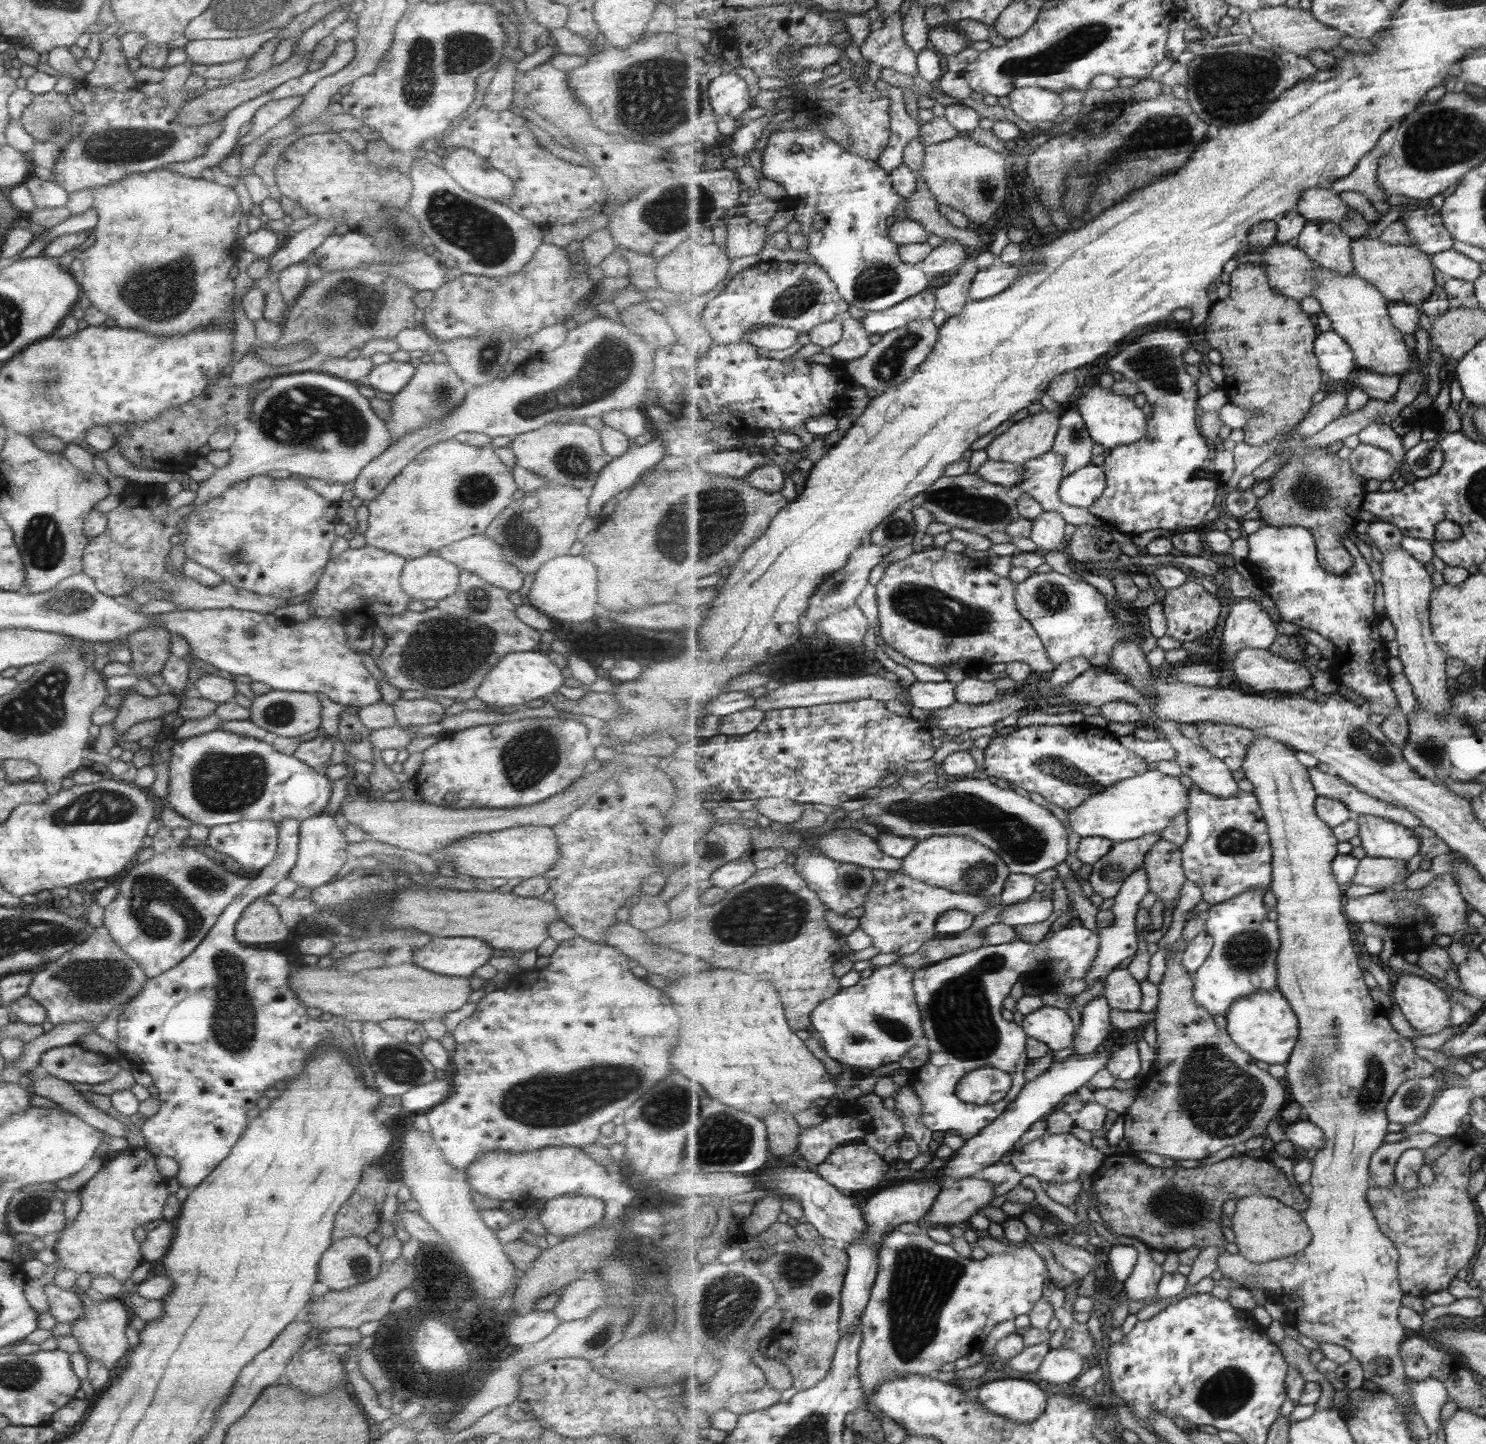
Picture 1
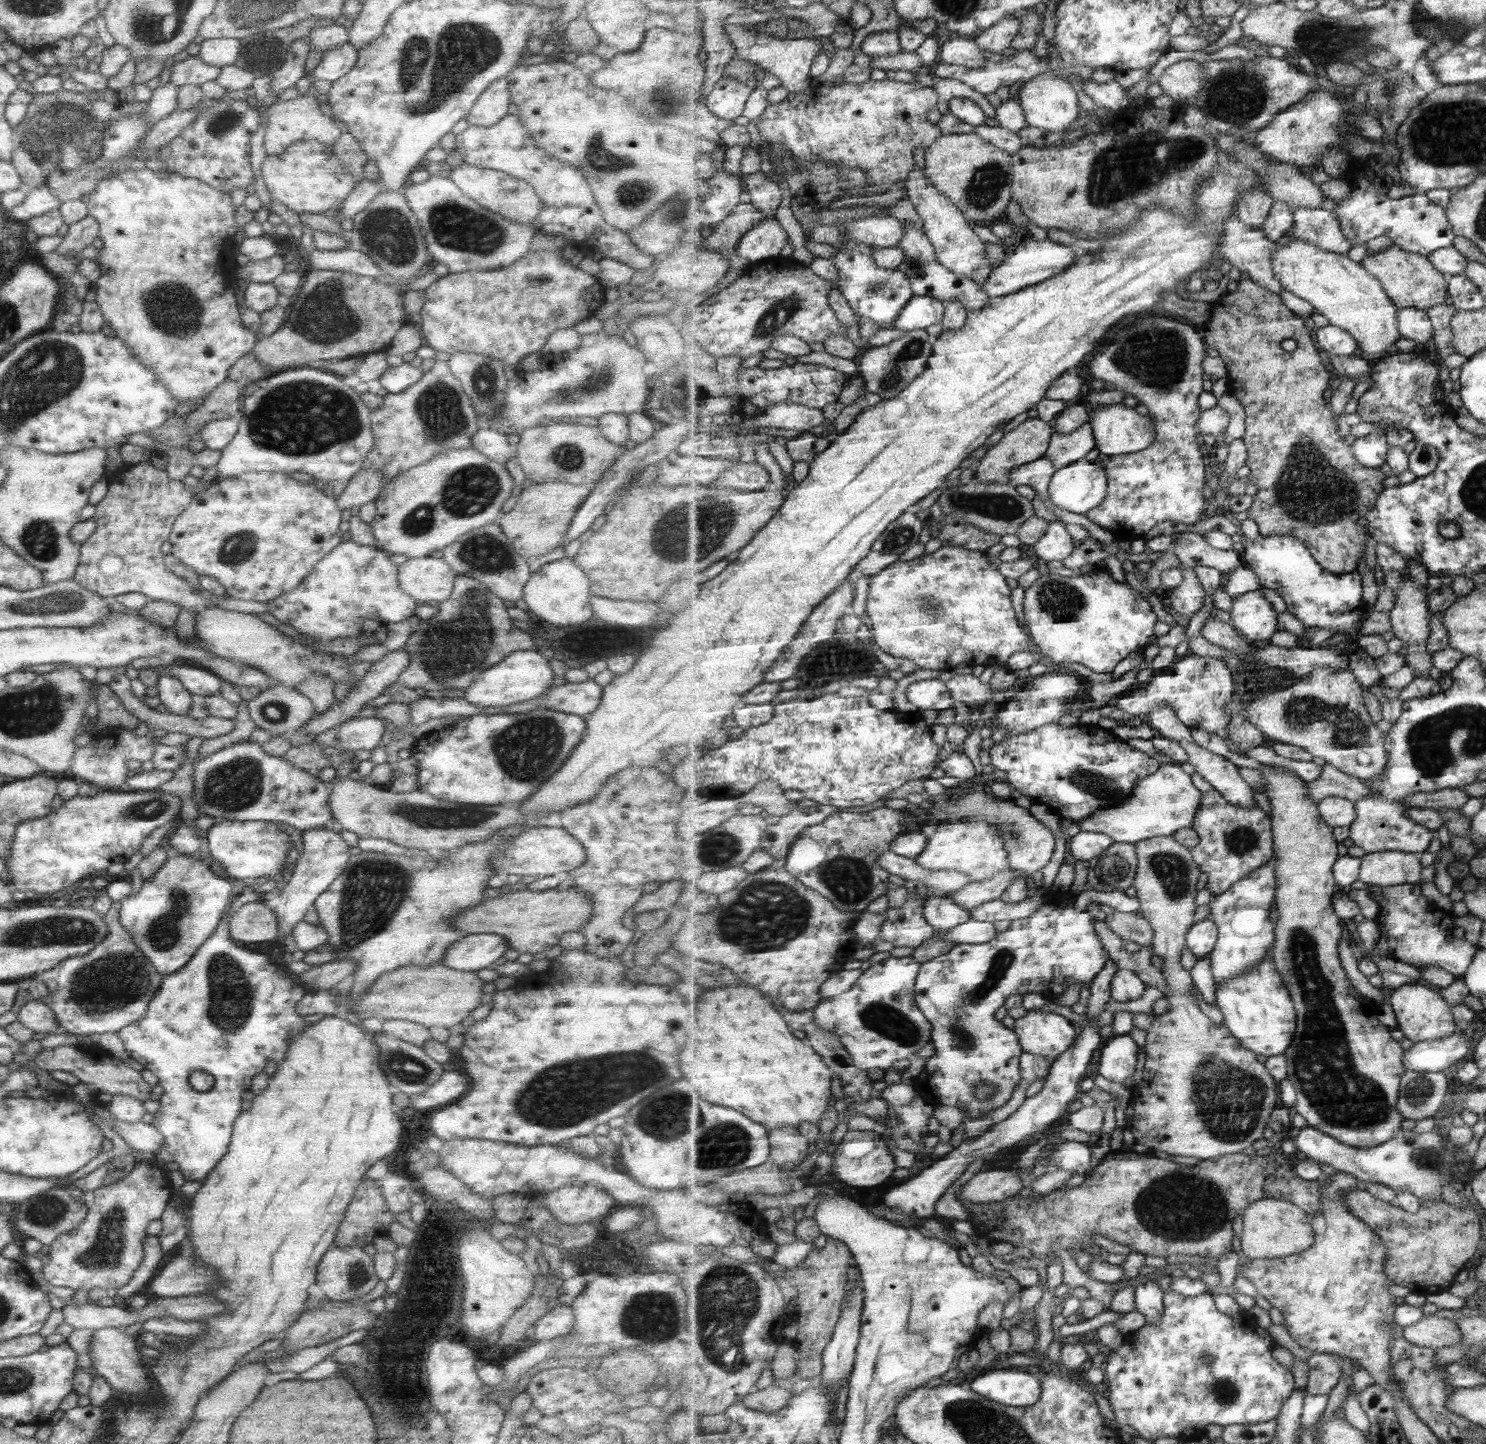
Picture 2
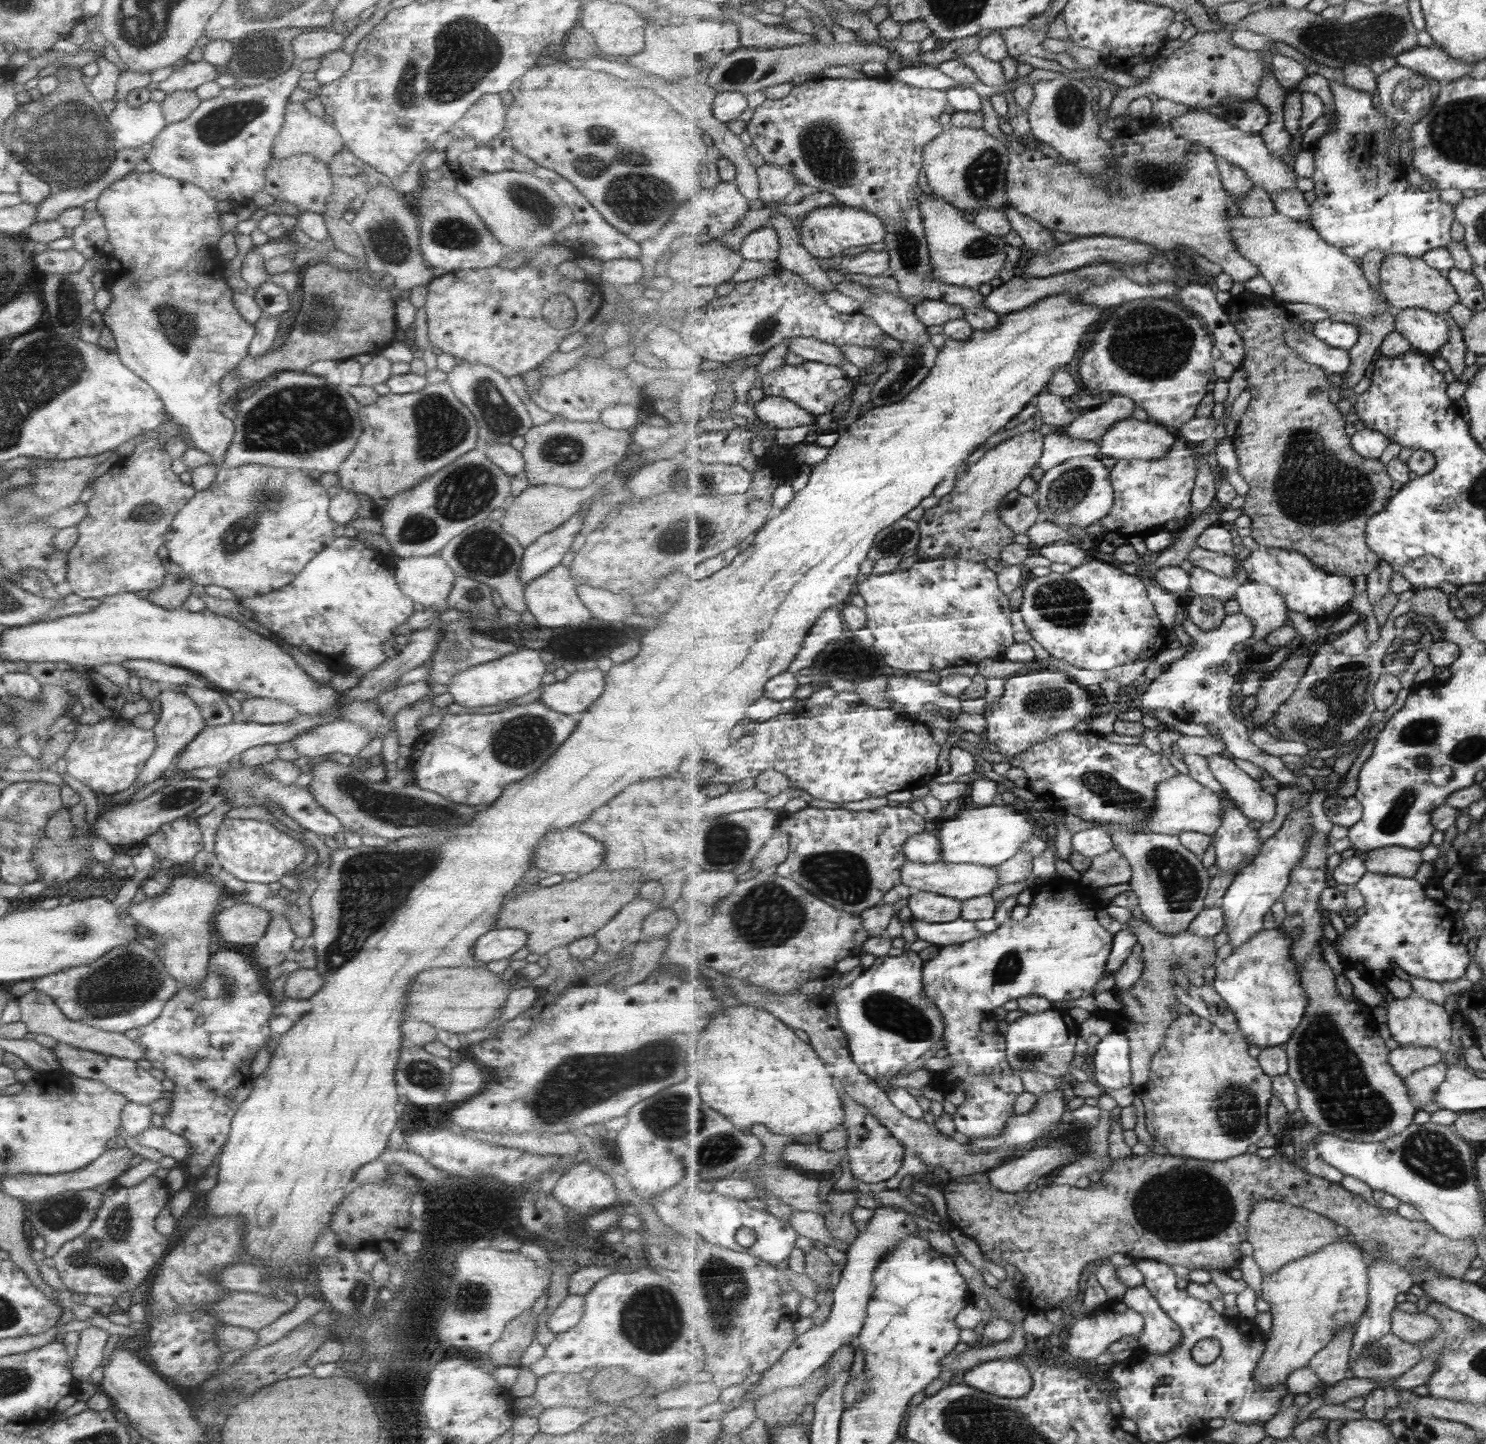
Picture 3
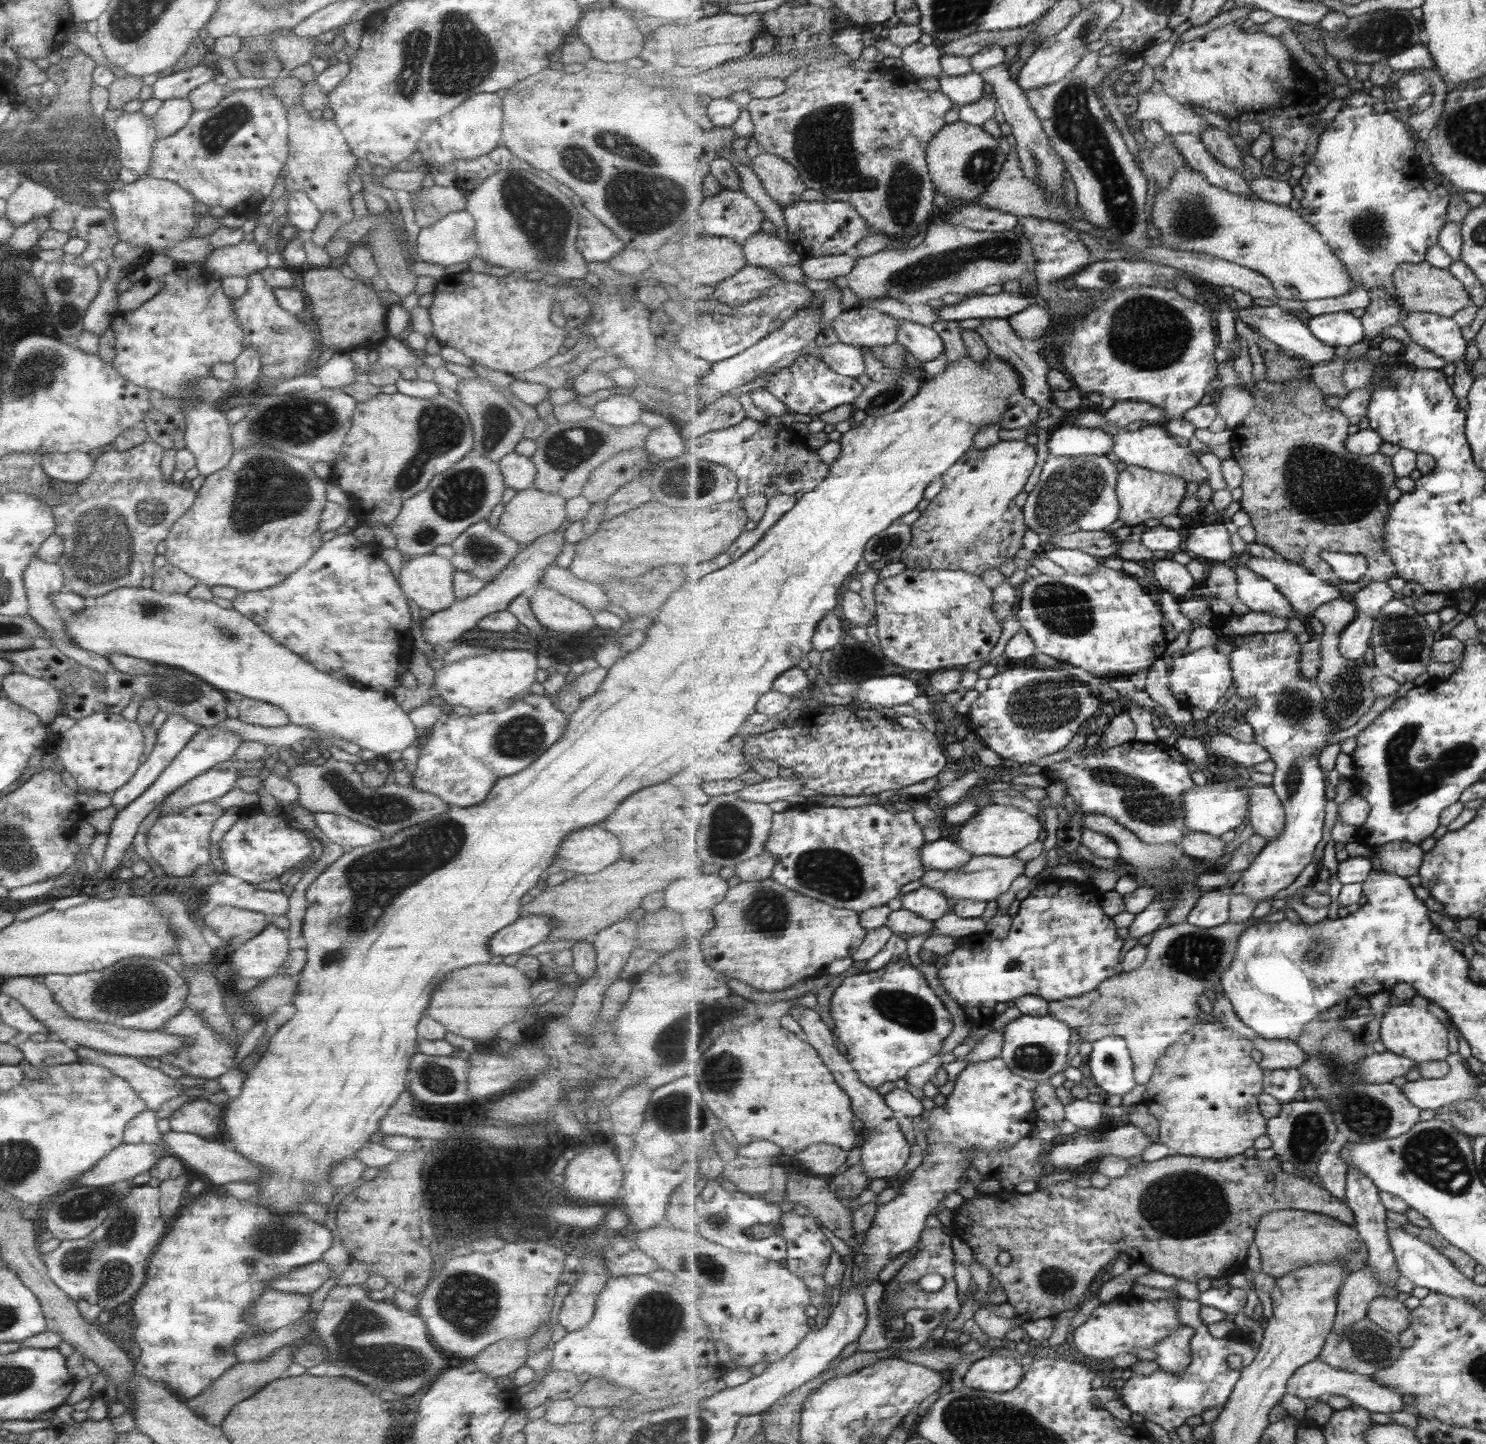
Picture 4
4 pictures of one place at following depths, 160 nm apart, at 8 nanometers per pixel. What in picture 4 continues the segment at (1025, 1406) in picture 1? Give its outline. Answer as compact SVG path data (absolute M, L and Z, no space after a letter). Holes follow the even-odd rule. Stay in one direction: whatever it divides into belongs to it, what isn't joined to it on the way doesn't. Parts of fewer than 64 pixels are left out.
M995 1355L978 1360L962 1373L964 1386L988 1392L1011 1392L1026 1376L1015 1358Z

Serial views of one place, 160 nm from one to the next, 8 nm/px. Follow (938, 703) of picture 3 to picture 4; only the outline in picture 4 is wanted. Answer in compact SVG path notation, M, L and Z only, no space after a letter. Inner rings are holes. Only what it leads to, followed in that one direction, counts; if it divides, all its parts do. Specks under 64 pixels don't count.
M877 676L858 683L856 698L863 704L894 709L901 704L911 704L919 696L919 686L903 676Z

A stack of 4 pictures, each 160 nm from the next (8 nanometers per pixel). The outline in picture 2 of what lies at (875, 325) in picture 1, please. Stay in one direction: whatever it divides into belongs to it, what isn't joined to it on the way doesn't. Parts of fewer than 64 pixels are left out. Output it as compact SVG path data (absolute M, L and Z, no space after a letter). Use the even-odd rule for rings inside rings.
M915 295L909 304L905 305L894 324L885 328L898 328L903 331L929 328L937 322L942 322L945 311L944 301L932 296Z

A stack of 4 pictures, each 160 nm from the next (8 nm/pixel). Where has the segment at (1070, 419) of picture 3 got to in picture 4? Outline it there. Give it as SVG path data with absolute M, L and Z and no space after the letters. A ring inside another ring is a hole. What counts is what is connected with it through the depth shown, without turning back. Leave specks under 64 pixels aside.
M1007 318L1001 319L984 319L983 323L975 328L977 332L981 333L984 341L988 344L990 351L1001 357L1001 360L1009 362L1009 365L1013 365L1013 369L1021 375L1021 383L1023 383L1023 392L1021 395L1025 395L1036 402L1040 408L1043 408L1049 412L1051 418L1057 418L1057 420L1064 420L1070 415L1070 412L1061 407L1057 407L1053 403L1053 388L1048 384L1048 372L1050 371L1045 358L1037 352L1027 352L1025 344L1023 344L1023 338L1013 330L1011 323Z

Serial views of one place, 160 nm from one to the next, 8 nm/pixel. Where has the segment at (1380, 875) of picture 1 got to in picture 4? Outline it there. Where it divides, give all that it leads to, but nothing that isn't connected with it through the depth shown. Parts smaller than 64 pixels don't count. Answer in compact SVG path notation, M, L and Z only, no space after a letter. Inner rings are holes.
M1393 842L1377 848L1376 854L1385 872L1405 878L1419 875L1424 864L1424 852L1419 844Z

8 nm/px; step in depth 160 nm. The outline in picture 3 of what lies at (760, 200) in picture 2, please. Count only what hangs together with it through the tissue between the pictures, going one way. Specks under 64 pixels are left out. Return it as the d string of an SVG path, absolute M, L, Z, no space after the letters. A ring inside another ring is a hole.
M765 163L760 166L758 177L763 202L781 203L801 184L792 172L778 164Z

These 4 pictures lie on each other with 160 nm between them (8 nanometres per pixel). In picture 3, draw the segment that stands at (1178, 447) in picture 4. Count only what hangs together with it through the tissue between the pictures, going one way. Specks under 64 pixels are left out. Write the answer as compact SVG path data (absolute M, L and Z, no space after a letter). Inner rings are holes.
M1133 418L1119 421L1101 439L1102 456L1118 460L1145 459L1159 460L1169 456L1177 435L1174 431L1163 427L1150 419L1141 422Z

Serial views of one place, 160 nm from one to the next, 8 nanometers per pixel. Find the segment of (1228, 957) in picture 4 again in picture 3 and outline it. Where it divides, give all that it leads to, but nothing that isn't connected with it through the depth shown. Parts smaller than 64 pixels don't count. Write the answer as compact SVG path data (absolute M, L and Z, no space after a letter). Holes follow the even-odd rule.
M1137 914L1133 915L1124 926L1131 927L1138 936L1138 943L1144 948L1144 975L1139 982L1132 984L1123 994L1119 994L1113 987L1111 991L1122 1000L1121 1010L1117 1012L1101 1012L1103 1019L1113 1024L1113 1032L1125 1033L1132 1047L1132 1084L1140 1086L1145 1084L1152 1075L1152 1058L1160 1051L1168 1035L1168 1028L1180 1017L1181 1012L1177 1010L1180 1000L1176 997L1174 986L1177 980L1173 978L1171 968L1179 965L1180 969L1188 975L1189 972L1201 974L1207 969L1214 968L1218 962L1217 948L1219 942L1217 937L1209 938L1199 936L1197 933L1185 931L1176 935L1157 930L1149 922L1141 921Z

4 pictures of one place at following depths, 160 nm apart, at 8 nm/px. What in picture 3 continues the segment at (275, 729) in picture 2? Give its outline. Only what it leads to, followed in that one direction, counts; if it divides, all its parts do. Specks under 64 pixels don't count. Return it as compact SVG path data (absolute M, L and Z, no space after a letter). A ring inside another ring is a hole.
M247 697L240 702L240 712L245 722L255 724L284 724L297 716L297 711L281 700Z

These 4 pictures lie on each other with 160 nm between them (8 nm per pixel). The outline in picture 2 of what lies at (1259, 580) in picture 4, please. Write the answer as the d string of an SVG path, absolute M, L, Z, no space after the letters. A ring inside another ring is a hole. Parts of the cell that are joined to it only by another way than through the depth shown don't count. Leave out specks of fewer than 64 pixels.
M1260 589L1233 599L1230 611L1231 624L1249 642L1270 641L1279 632L1277 615Z

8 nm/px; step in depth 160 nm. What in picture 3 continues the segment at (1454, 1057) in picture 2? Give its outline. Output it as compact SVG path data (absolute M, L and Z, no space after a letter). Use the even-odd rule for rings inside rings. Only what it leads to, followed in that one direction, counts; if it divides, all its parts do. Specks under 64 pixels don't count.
M1409 1046L1393 1049L1389 1060L1401 1078L1443 1061L1445 1052L1435 1047Z

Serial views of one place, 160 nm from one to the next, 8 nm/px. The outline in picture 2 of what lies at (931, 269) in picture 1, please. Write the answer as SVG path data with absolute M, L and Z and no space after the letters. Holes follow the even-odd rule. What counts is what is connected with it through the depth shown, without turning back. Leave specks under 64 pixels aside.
M916 167L909 175L906 192L908 200L915 206L922 219L924 232L936 248L937 260L945 265L945 268L959 276L970 277L977 272L979 266L986 264L986 260L993 264L988 255L988 244L975 233L976 224L971 222L948 196L933 185L931 180L928 180L924 169L921 171Z

